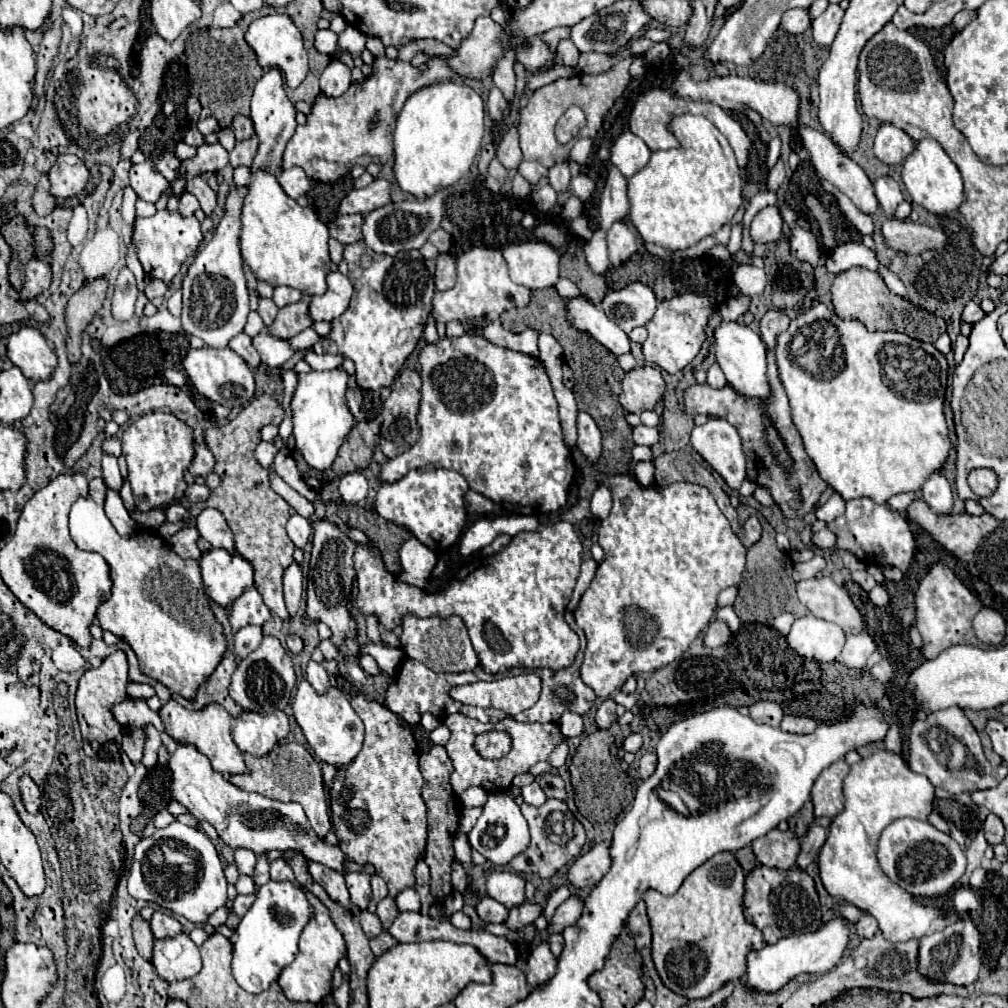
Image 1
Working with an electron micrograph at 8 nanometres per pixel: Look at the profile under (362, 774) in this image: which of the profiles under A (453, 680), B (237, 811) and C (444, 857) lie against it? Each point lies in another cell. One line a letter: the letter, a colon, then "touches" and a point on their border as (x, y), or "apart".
A: touches (396, 714)
B: touches (342, 852)
C: touches (423, 803)

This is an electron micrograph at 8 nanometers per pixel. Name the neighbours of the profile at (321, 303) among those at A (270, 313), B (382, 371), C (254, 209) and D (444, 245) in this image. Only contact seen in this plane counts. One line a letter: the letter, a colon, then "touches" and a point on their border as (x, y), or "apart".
A: apart
B: touches (350, 299)
C: touches (326, 284)
D: apart

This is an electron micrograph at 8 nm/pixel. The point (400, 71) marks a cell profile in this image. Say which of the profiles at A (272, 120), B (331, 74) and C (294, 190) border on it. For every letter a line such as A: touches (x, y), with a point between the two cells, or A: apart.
A: touches (285, 147)
B: touches (336, 97)
C: touches (302, 168)

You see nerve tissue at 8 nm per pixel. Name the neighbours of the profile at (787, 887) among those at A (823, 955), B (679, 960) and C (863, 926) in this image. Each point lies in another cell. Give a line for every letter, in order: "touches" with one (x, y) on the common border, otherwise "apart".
A: touches (794, 935)
B: touches (744, 912)
C: apart

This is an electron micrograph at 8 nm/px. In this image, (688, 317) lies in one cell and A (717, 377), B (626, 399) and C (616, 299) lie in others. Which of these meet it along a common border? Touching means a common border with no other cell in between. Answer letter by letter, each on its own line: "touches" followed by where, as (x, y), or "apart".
A: apart
B: touches (654, 365)
C: touches (653, 314)

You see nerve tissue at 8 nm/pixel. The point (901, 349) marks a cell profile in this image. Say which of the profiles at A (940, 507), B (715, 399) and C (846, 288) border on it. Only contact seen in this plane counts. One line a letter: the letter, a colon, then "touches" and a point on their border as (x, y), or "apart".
A: touches (927, 480)
B: touches (790, 408)
C: touches (880, 330)

